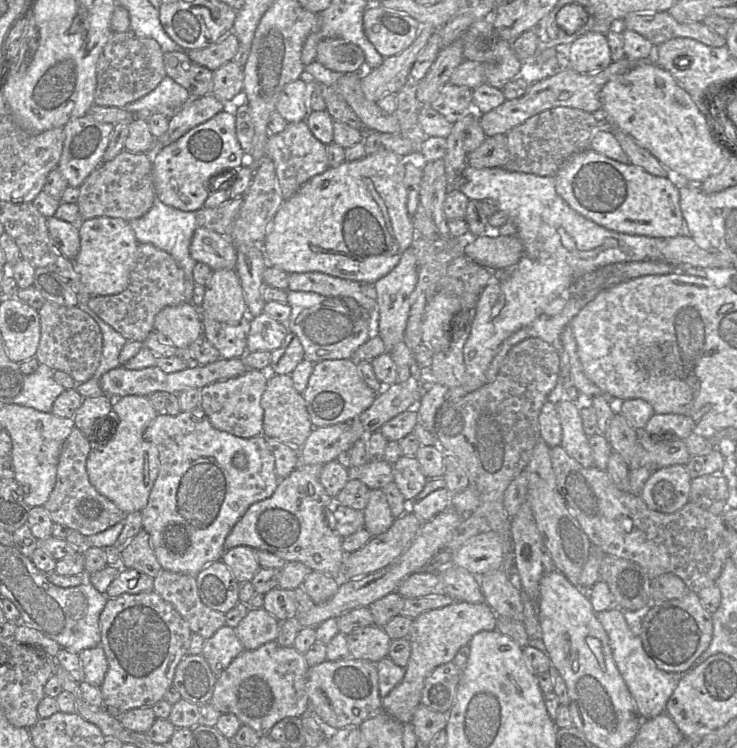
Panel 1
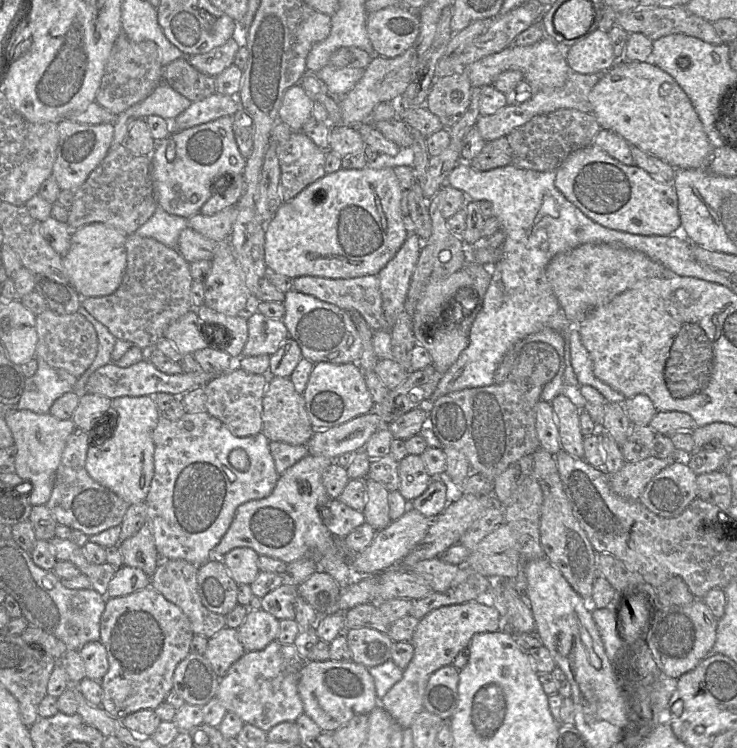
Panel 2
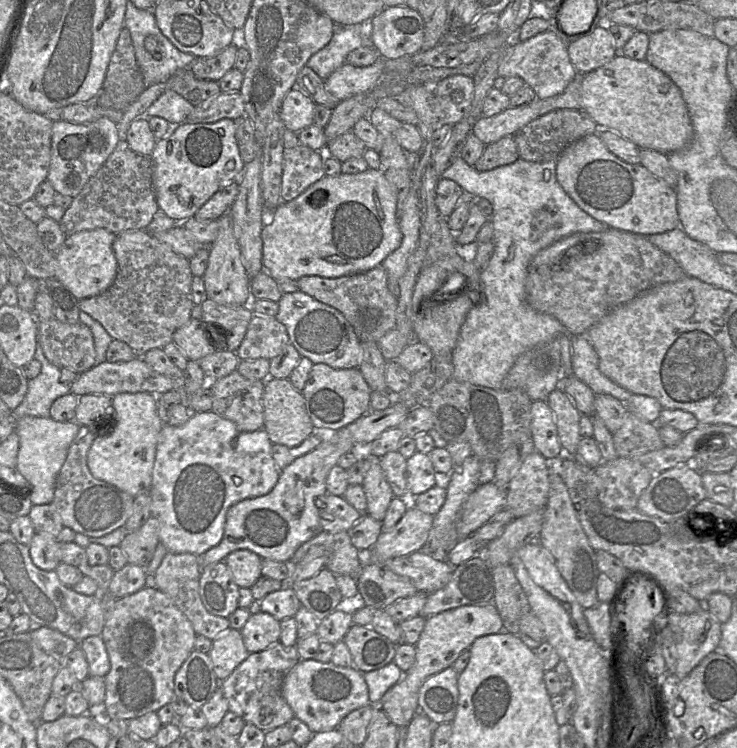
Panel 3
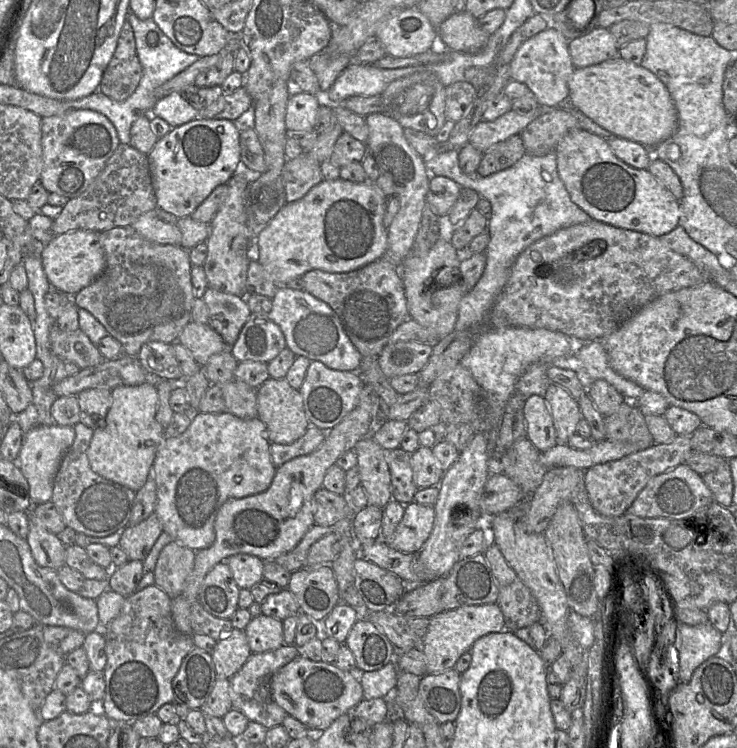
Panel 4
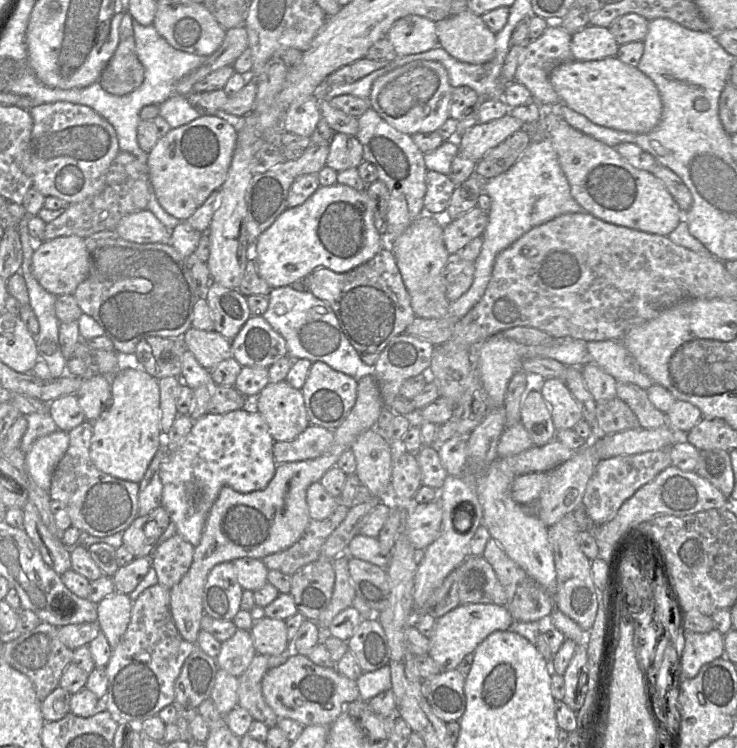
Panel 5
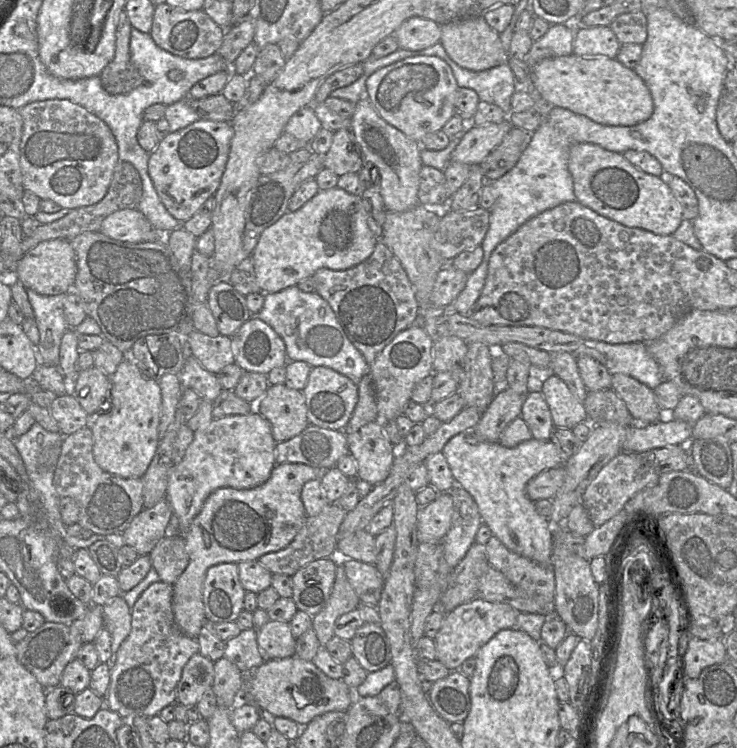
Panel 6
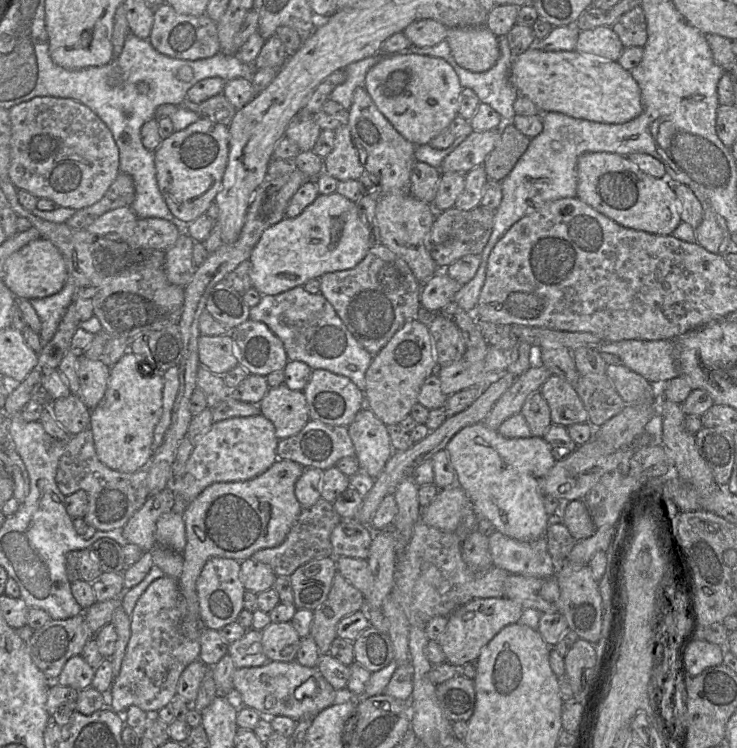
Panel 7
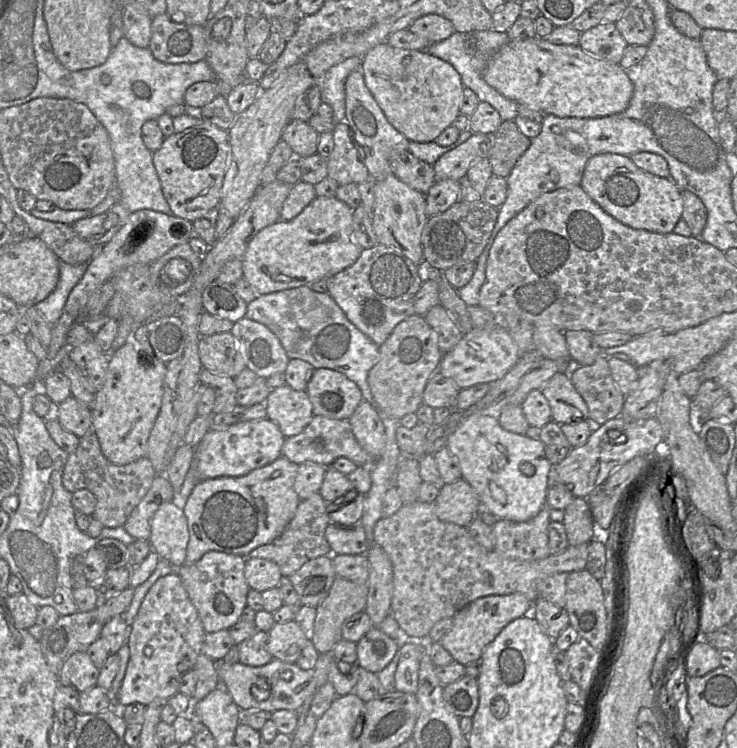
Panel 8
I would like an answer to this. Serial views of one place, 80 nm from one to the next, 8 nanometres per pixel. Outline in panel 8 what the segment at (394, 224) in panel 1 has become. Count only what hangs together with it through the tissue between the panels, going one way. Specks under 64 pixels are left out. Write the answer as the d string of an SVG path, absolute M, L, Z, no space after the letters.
M316 196L293 220L279 220L255 235L241 258L243 278L258 295L264 295L306 286L321 279L329 279L352 266L363 251L353 239L353 213L354 210L335 196Z

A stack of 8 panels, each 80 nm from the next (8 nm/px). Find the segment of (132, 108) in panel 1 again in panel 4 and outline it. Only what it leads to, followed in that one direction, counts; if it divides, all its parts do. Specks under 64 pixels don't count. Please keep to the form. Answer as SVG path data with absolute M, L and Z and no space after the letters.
M178 92L158 99L151 110L151 116L162 118L171 127L177 127L194 120L199 117L199 113Z

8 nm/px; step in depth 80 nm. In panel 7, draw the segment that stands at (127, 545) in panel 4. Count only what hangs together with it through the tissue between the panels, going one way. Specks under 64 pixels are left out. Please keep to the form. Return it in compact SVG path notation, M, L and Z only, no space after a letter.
M171 487L150 495L122 529L128 544L135 544L144 552L151 552L157 546L156 524L163 514L172 510L173 506L174 491Z

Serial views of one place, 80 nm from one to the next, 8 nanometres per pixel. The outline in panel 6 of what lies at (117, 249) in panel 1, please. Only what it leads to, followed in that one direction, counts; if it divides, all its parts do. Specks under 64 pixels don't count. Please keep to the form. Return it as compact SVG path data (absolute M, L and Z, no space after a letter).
M56 238L38 243L17 262L13 270L14 278L25 289L41 295L58 295L70 292L76 278L76 257L68 239Z

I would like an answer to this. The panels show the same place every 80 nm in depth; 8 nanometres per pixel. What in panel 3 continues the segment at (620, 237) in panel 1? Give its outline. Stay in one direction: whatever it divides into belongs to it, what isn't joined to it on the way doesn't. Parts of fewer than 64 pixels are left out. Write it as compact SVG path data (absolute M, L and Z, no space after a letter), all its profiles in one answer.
M459 156L441 175L441 178L456 182L466 195L475 200L484 198L493 207L491 222L494 251L487 266L481 272L480 302L467 314L452 352L454 380L500 389L503 380L521 354L566 333L565 327L557 318L534 310L527 302L525 283L528 266L538 252L564 237L574 233L601 232L611 227L587 214L569 197L557 181L556 163L555 160L537 163L519 158L509 165L489 171L478 171Z

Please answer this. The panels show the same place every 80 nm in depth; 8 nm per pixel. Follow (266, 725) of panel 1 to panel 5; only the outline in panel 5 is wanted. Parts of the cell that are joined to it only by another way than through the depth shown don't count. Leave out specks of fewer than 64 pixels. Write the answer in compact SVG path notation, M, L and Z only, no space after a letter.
M290 652L280 655L256 654L248 668L238 676L238 706L249 711L254 720L266 724L268 727L276 726L278 716L267 705L262 694L262 679L271 668L283 664Z

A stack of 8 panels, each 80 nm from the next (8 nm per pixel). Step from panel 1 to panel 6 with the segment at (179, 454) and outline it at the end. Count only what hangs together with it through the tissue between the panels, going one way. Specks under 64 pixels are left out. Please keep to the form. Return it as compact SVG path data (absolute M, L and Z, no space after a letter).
M254 409L246 415L229 415L212 419L205 427L194 432L193 441L187 448L182 461L174 465L169 473L166 498L171 503L172 514L177 518L182 534L189 529L201 511L208 496L223 487L252 489L264 484L276 465L276 441L270 423Z

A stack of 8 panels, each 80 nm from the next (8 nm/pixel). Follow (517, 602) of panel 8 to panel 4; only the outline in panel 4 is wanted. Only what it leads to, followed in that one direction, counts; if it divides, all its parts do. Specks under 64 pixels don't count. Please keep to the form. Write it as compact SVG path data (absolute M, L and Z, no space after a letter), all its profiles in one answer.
M497 603L464 605L430 617L427 633L421 640L421 649L426 657L426 674L454 669L460 656L470 651L476 640L489 633L502 631L509 630L505 628L504 616Z

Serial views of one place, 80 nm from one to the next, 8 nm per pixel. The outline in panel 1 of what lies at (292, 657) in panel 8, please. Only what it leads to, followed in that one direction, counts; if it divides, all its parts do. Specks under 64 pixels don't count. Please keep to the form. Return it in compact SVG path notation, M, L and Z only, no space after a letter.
M264 608L249 609L235 627L235 632L244 650L255 650L270 641L276 641L280 624Z

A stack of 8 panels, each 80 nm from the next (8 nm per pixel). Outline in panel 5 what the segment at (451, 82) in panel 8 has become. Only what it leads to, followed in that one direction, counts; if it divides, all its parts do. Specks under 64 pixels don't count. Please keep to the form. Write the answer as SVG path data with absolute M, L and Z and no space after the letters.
M415 60L377 78L369 102L379 116L396 130L410 136L432 133L450 118L452 86L446 69L437 61Z

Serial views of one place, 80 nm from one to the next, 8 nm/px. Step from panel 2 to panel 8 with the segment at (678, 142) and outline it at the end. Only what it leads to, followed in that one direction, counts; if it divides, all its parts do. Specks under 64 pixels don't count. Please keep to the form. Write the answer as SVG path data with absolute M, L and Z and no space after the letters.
M534 37L509 41L488 61L483 78L519 105L556 117L601 118L623 112L633 95L633 83L620 64L584 51L579 45L553 44Z

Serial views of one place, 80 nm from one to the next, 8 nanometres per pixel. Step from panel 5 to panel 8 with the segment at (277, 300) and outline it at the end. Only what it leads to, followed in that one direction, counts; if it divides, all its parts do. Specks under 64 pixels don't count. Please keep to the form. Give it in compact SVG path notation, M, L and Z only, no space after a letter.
M300 286L258 295L252 302L247 304L245 318L265 325L279 339L289 359L306 361L314 369L326 368L344 374L359 387L363 399L374 405L368 384L368 373L379 361L379 346L347 319L342 309L328 292L318 293L309 286Z

